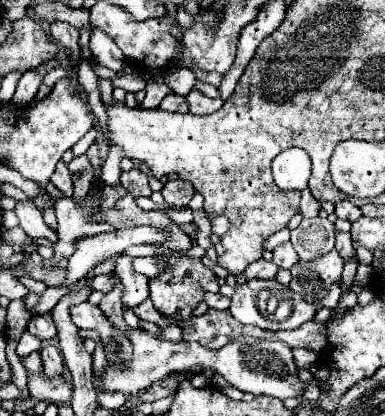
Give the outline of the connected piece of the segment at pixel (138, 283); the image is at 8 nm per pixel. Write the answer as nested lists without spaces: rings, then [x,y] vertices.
[[[119,257],[115,273],[123,281],[123,291],[121,291],[121,301],[129,307],[137,307],[149,297],[149,285],[147,277],[139,275],[131,267],[131,257]]]

